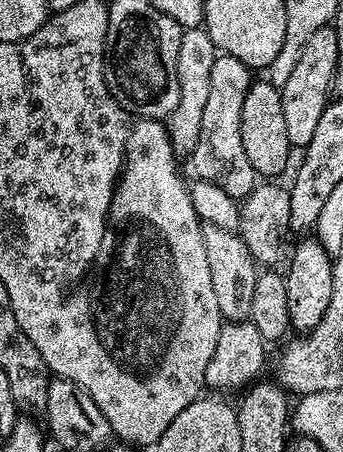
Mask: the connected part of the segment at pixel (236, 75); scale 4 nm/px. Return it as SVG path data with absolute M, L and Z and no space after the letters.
M219 54L212 65L212 85L208 89L208 106L204 108L204 125L202 139L196 145L192 156L194 175L204 181L212 181L212 185L220 185L224 193L233 199L242 201L252 194L256 186L256 173L252 165L248 165L248 156L244 154L244 141L240 141L240 113L244 113L244 93L248 93L252 82L251 68L244 65L244 61L236 61L236 57Z

